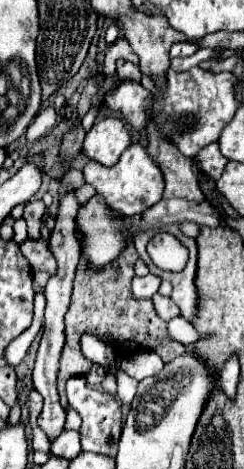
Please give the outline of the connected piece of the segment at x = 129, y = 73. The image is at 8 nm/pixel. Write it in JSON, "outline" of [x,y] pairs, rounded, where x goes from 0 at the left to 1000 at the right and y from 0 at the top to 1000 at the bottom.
{"outline":[[[516,130],[504,141],[480,147],[480,158],[504,173],[574,177],[582,156],[570,145],[537,132]]]}

